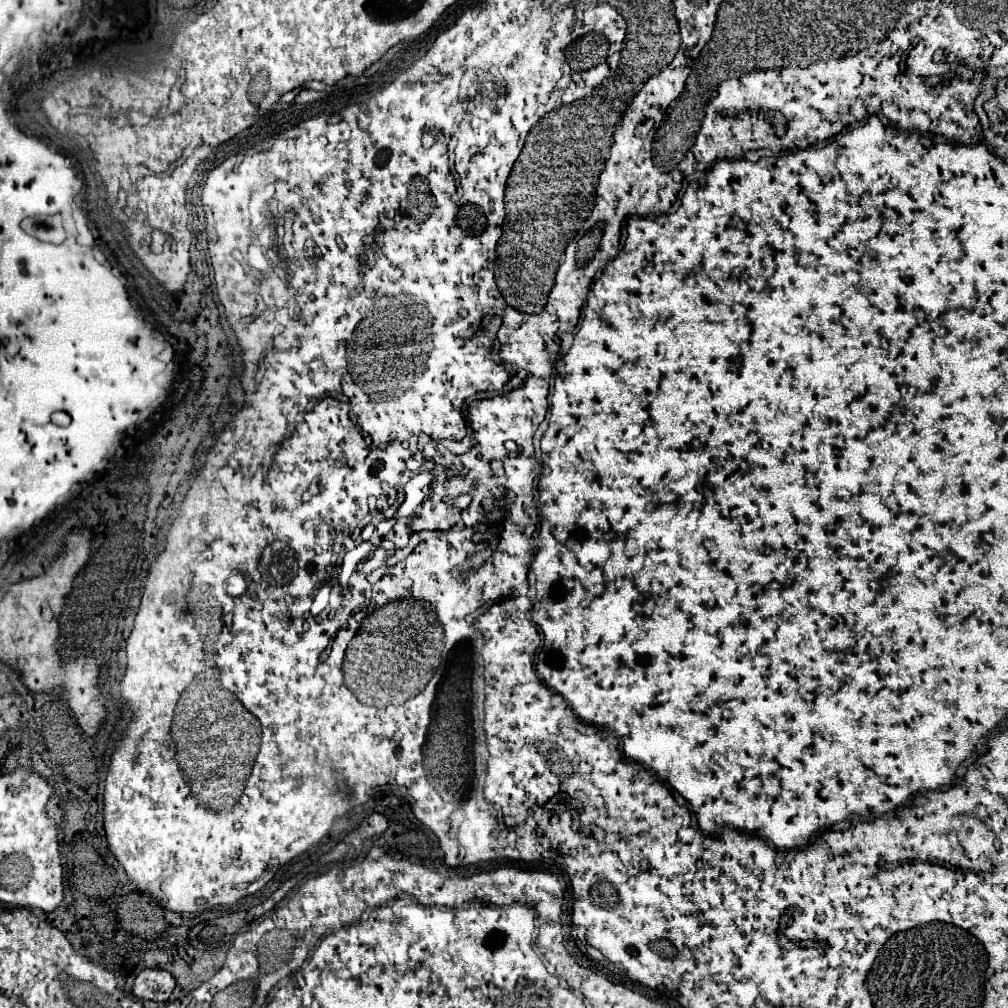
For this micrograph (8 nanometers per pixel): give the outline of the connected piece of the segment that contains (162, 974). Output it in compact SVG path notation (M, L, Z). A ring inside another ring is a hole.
M144 969L136 977L132 993L138 999L168 1001L168 997L174 991L174 987L176 987L176 981L168 971L164 971L164 969Z

